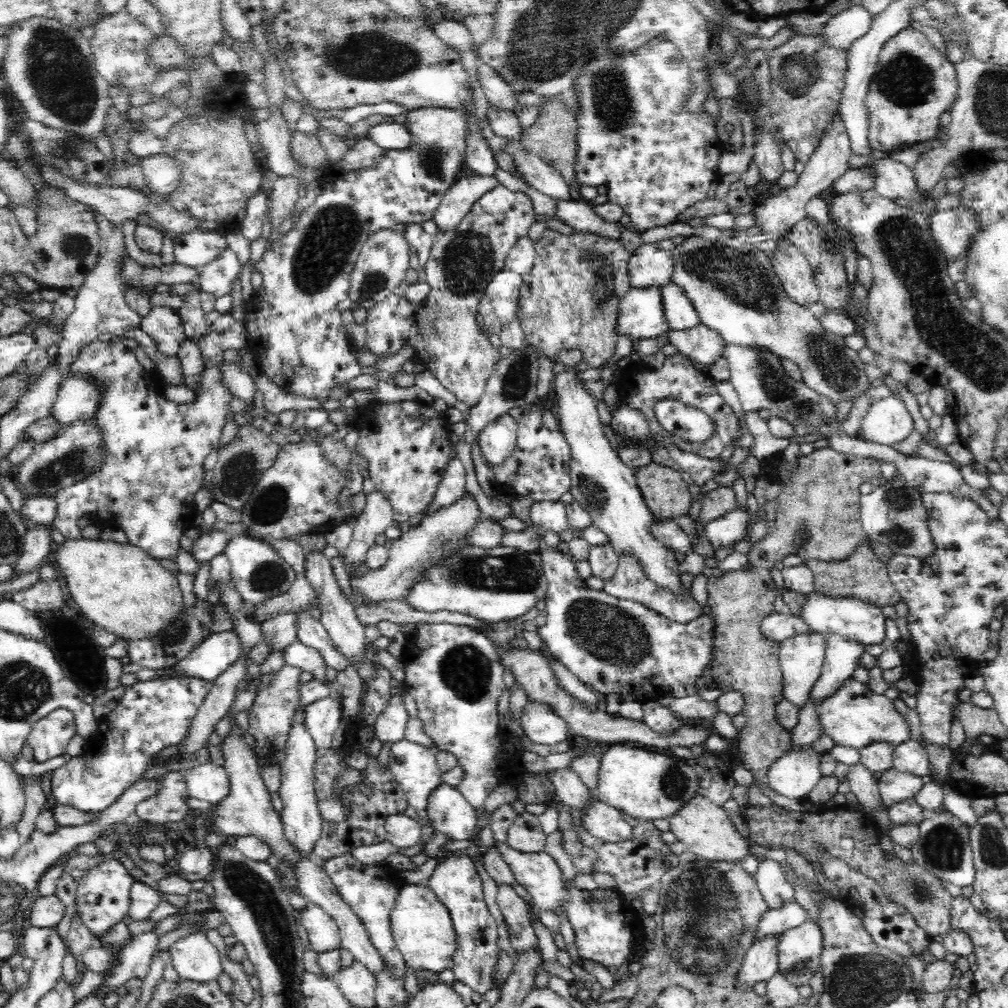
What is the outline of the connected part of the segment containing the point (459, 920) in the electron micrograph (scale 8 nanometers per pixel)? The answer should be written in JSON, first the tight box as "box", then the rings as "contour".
{"box":[426,852,500,995],"contour":[[[466,852],[452,854],[438,863],[434,874],[426,886],[436,895],[438,901],[450,912],[457,937],[457,947],[453,956],[451,970],[456,981],[469,986],[480,995],[487,994],[495,988],[494,970],[500,960],[498,924],[490,914],[484,894],[483,883],[474,862]]]}

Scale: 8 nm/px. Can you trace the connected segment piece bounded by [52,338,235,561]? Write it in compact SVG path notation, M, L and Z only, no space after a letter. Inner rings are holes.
M190 338L182 343L177 357L183 369L184 385L192 388L196 395L194 404L176 404L168 400L162 392L162 384L156 381L154 372L145 370L139 364L139 355L132 344L124 340L114 343L94 340L83 345L75 354L71 364L72 375L100 385L102 391L102 398L92 418L95 418L96 425L103 432L106 457L86 480L61 488L56 496L53 496L58 510L52 526L65 537L74 538L81 536L76 520L80 520L82 514L96 514L98 523L102 526L105 526L106 522L108 526L112 526L114 516L118 529L126 533L128 543L146 551L156 560L164 558L175 561L180 550L180 538L198 514L195 496L200 495L204 486L204 459L212 450L219 449L230 402L235 396L223 384L221 368L206 359L198 345Z

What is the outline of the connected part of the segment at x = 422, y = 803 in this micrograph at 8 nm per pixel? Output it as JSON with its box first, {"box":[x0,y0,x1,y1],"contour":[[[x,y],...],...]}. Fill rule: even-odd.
{"box":[387,739,442,810],"contour":[[[402,739],[391,746],[387,768],[405,791],[409,806],[418,810],[427,810],[432,791],[441,783],[442,771],[437,765],[435,751],[414,741]]]}

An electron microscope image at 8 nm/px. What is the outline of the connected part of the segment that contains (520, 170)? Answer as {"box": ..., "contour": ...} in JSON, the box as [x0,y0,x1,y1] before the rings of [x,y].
{"box":[504,138,570,200],"contour":[[[512,138],[504,146],[504,153],[510,153],[514,157],[514,166],[517,177],[526,184],[536,188],[555,200],[570,200],[570,183],[563,179],[563,175],[557,172],[540,157],[530,154],[521,140]]]}

